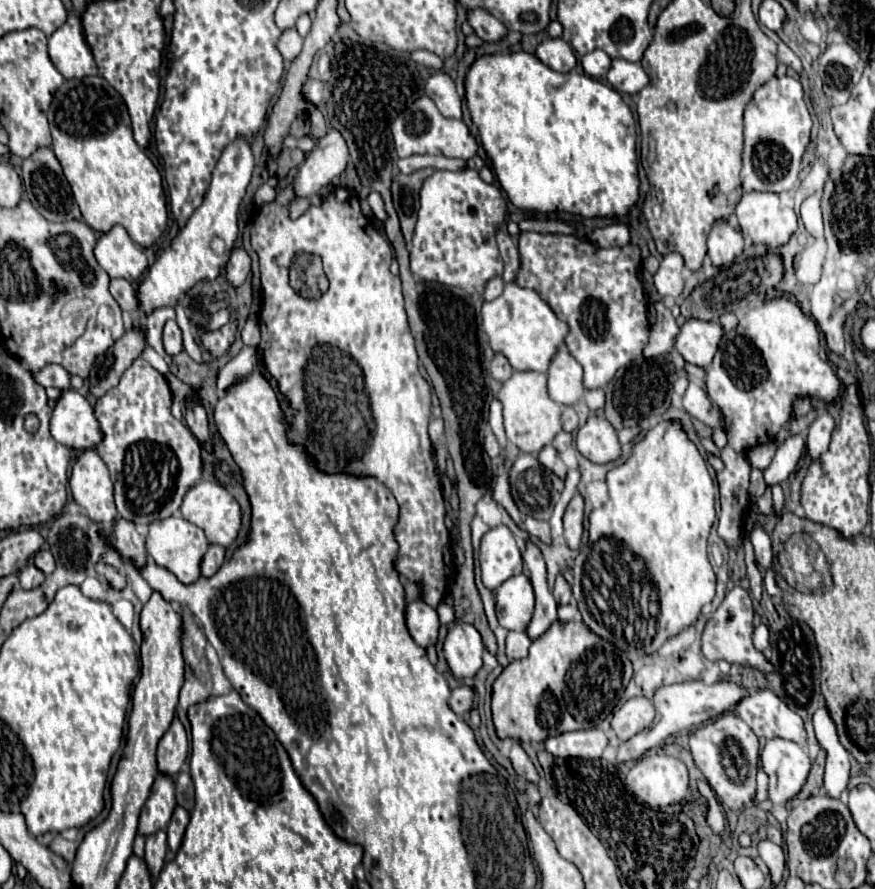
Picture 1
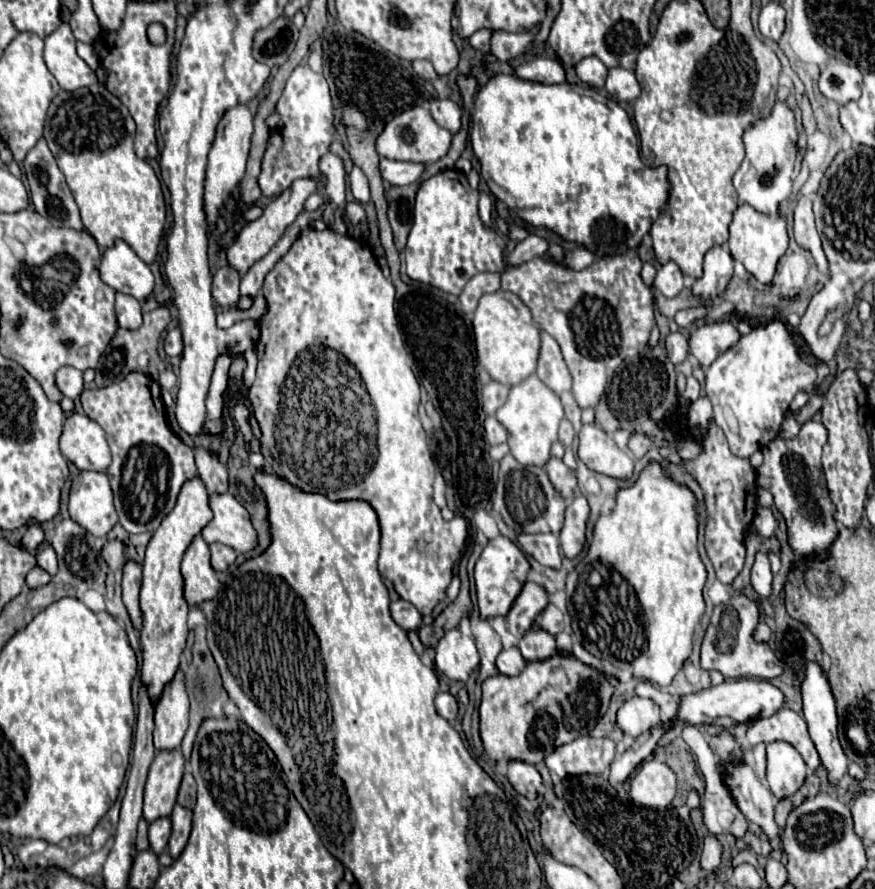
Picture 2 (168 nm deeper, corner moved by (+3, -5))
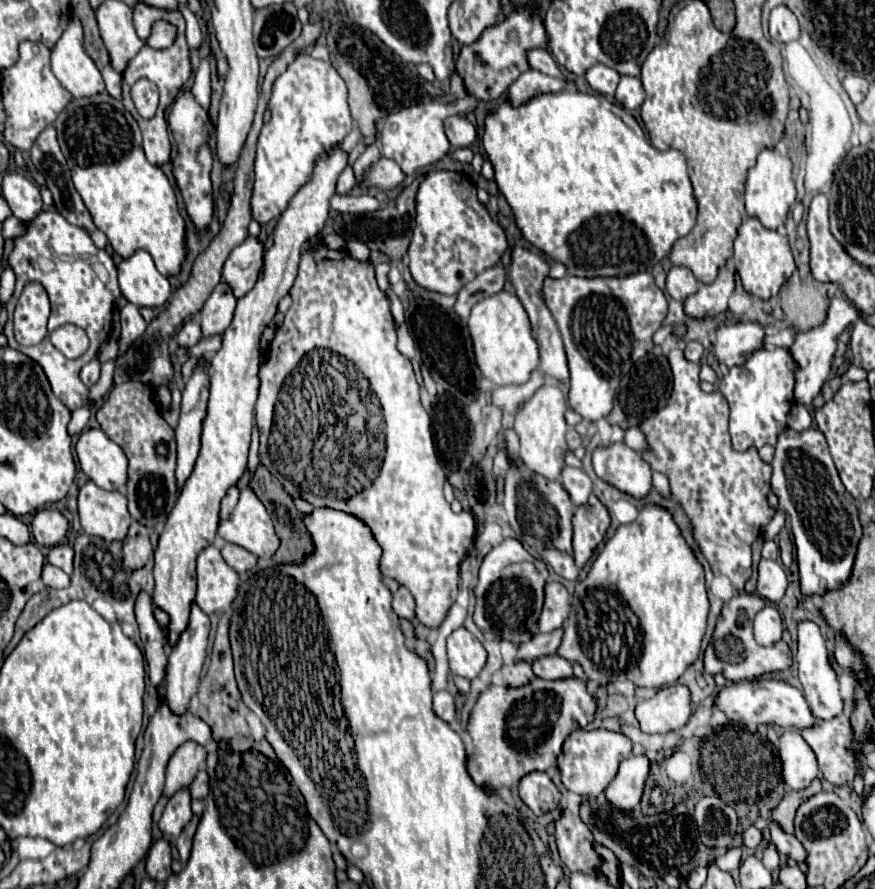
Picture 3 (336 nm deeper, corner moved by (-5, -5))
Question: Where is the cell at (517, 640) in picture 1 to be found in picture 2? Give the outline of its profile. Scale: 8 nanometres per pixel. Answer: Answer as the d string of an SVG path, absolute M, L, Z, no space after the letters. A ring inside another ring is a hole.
M509 648L509 650L503 650L499 656L497 656L497 670L505 676L517 676L525 666L525 660L519 652L519 648Z

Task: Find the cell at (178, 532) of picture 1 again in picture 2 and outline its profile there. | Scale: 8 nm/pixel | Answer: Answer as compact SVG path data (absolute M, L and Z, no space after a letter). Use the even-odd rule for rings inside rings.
M195 536L181 560L183 596L193 608L199 602L211 600L219 590L219 580L209 564L209 546L201 536Z

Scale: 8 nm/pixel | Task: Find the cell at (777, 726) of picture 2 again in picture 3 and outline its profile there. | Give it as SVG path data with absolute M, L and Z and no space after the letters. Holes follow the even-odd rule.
M849 698L845 700L845 706L843 706L843 714L827 720L827 722L819 722L811 728L805 728L801 730L801 736L807 740L807 744L813 748L813 752L817 754L817 760L819 760L819 770L821 774L835 786L841 786L841 784L853 784L853 778L859 770L859 762L857 762L857 746L853 742L853 728L851 728L851 722L849 722L849 716L855 708L855 700Z

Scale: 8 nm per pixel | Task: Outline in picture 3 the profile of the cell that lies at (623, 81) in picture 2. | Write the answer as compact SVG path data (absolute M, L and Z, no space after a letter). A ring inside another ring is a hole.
M621 76L615 98L617 98L619 104L623 104L625 110L639 108L643 104L643 100L645 100L645 90L641 86L641 80L633 78L633 76Z

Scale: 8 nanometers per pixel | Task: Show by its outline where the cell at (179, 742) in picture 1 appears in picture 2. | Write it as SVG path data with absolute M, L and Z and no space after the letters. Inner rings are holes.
M183 672L171 684L167 684L163 692L163 700L159 700L155 708L155 748L157 750L177 750L187 730L187 712L189 698L183 684Z

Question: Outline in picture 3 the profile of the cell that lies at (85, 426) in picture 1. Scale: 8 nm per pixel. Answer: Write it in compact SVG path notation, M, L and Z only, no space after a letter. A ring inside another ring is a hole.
M85 430L75 446L81 470L103 490L123 490L127 484L127 456L103 430Z

